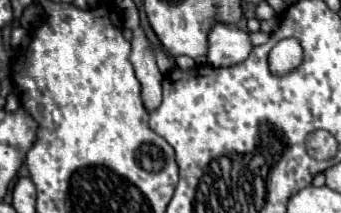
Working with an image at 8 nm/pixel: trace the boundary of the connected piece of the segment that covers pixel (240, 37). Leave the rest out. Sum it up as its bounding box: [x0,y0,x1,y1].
[207,23,253,67]

